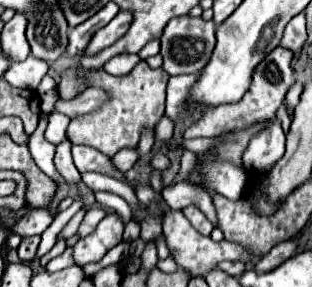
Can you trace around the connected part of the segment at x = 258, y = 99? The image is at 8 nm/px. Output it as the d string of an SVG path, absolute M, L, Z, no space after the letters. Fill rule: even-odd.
M277 46L255 68L251 88L245 92L245 96L239 102L235 102L235 104L223 104L219 108L203 108L203 116L185 130L183 138L189 140L189 138L203 138L203 136L205 138L207 136L221 136L225 132L241 130L245 126L251 126L255 122L267 122L267 120L271 120L275 116L275 110L283 104L289 86L295 82L295 76L293 76L293 70L291 70L291 60L293 60L293 52L287 50L287 48Z

